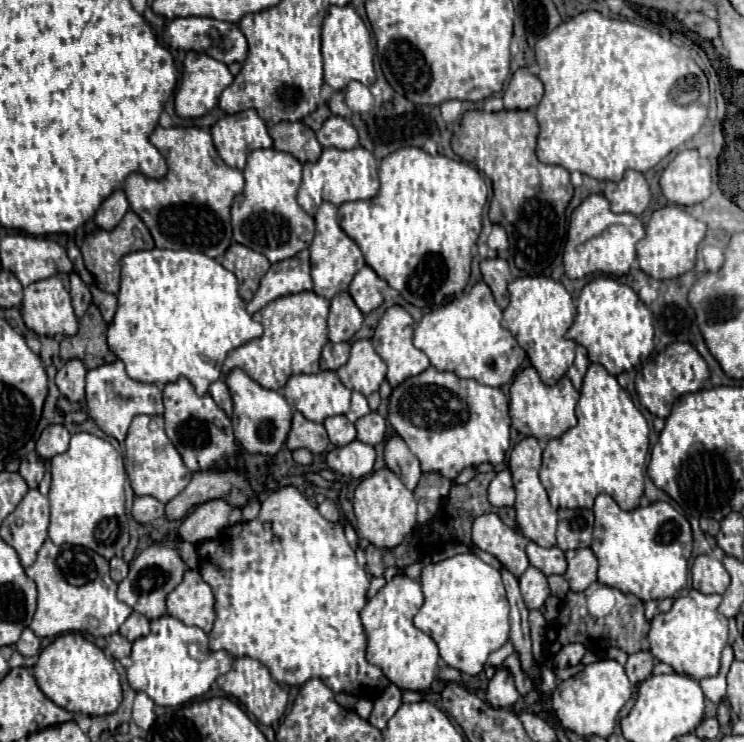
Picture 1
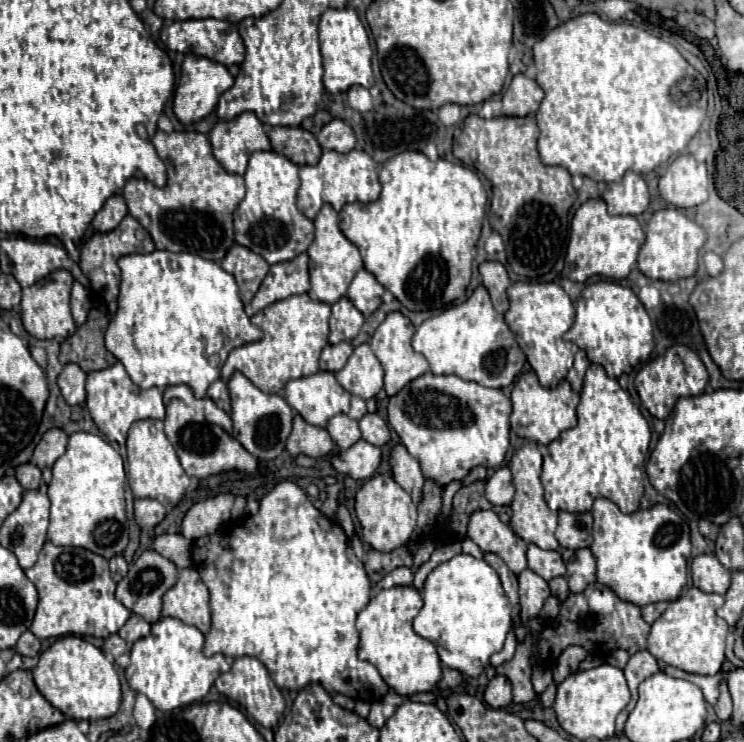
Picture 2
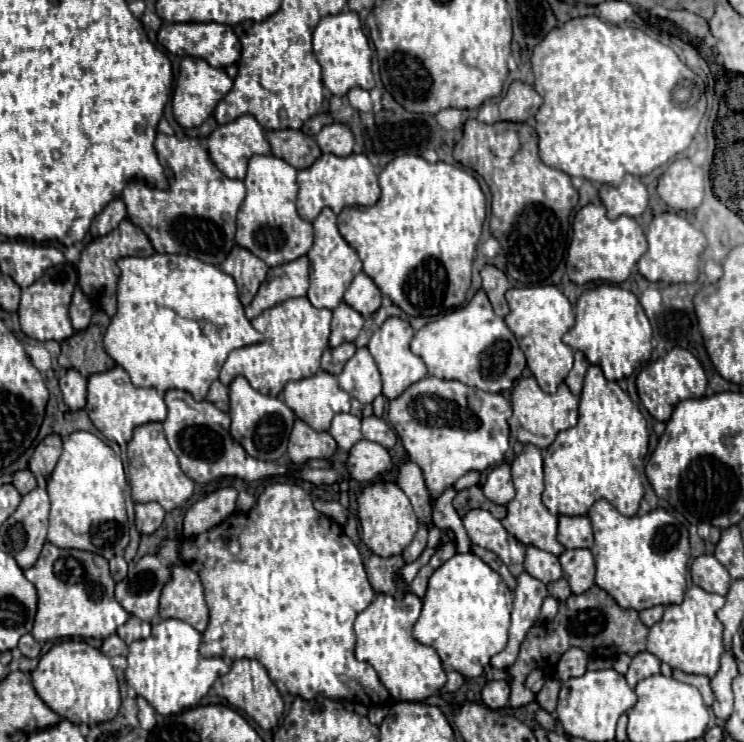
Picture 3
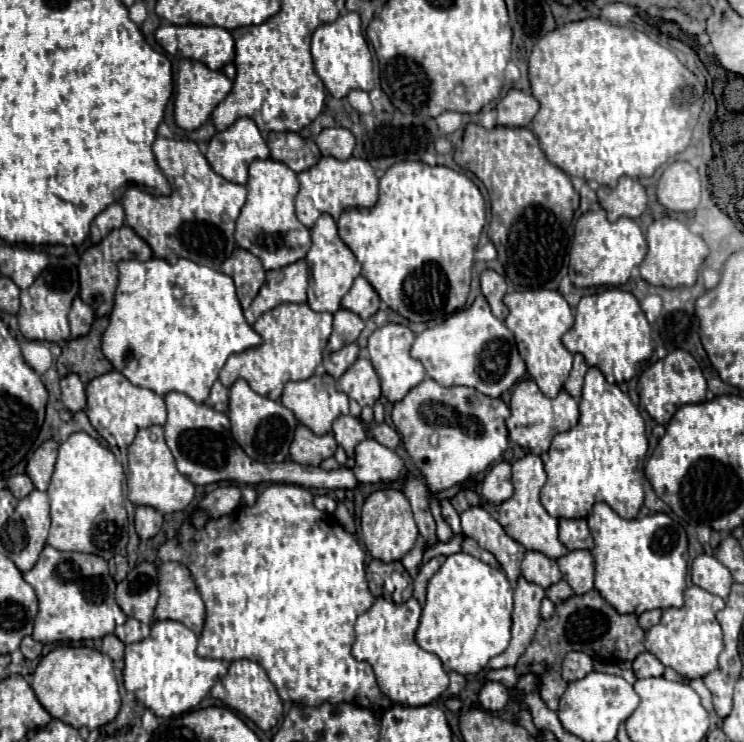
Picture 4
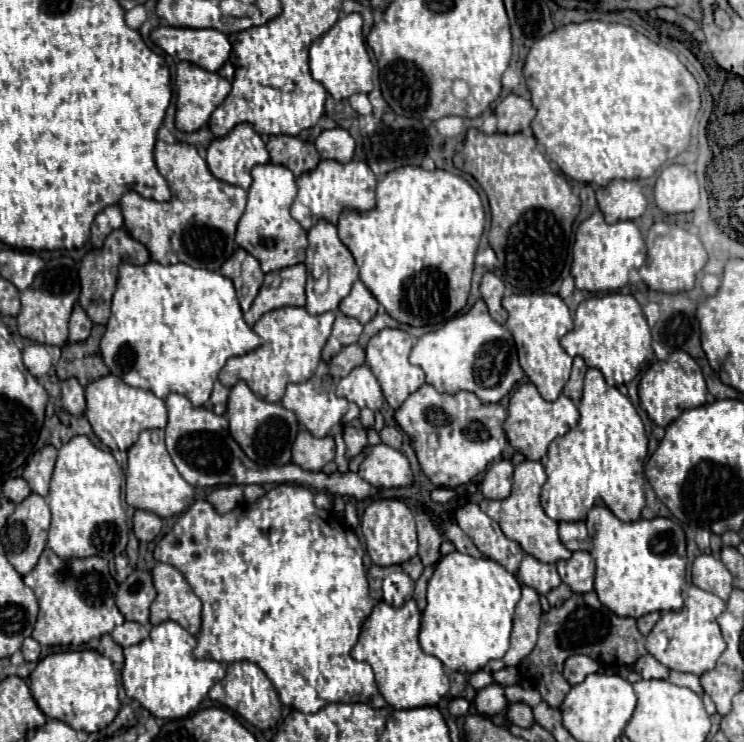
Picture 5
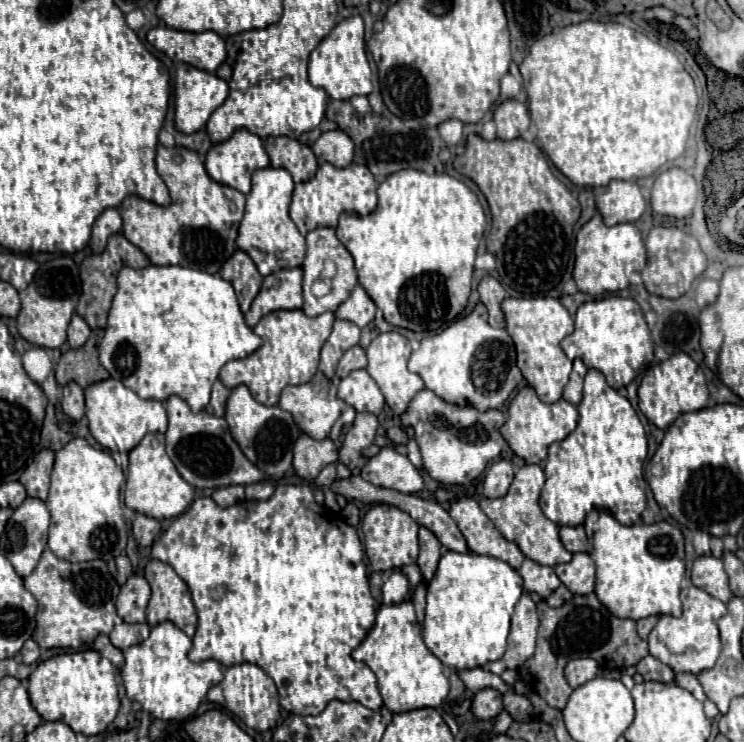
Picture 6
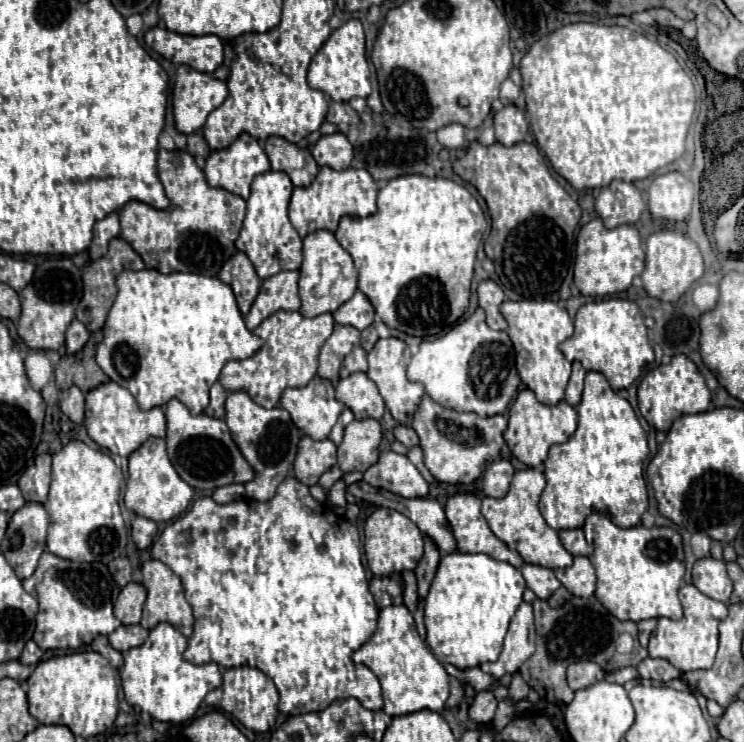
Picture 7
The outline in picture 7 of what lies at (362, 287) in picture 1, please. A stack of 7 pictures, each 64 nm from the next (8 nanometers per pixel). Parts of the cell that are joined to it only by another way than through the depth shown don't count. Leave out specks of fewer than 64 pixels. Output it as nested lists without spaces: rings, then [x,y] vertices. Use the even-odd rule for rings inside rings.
[[[356,290],[354,296],[344,302],[332,316],[338,324],[348,324],[358,330],[364,330],[374,322],[374,306],[360,290]]]

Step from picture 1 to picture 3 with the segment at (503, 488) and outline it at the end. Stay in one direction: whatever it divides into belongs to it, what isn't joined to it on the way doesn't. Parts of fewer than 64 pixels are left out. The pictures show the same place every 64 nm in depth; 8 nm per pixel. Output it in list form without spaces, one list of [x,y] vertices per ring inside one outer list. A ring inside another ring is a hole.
[[[500,464],[496,466],[486,482],[484,482],[484,496],[492,500],[494,504],[508,504],[514,498],[514,486],[512,486],[512,476],[510,476],[510,466]]]

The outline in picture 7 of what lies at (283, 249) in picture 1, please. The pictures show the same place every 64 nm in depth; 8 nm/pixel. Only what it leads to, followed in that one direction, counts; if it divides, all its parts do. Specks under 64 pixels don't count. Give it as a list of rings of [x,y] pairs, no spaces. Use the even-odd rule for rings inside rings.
[[[268,170],[254,176],[252,180],[252,192],[246,200],[246,218],[240,230],[240,238],[236,240],[236,248],[252,260],[256,274],[262,280],[282,270],[298,270],[302,264],[302,238],[288,220],[288,202],[292,196],[292,188],[294,184],[286,172]]]

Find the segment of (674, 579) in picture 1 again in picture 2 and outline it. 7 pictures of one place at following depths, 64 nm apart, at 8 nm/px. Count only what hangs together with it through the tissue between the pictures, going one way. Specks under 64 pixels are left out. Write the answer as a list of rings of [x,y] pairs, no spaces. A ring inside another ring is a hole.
[[[596,498],[592,554],[598,564],[598,582],[612,588],[622,600],[646,606],[662,600],[676,600],[686,586],[690,558],[690,528],[666,504],[622,514],[608,498]]]

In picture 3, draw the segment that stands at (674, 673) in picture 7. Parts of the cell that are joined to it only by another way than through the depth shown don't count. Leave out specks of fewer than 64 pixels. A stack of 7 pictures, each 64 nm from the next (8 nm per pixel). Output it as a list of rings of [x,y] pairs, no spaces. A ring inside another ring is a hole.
[[[638,652],[632,658],[632,664],[626,672],[626,682],[634,690],[640,680],[654,676],[654,674],[660,674],[660,660],[656,656],[652,656],[650,652]]]

